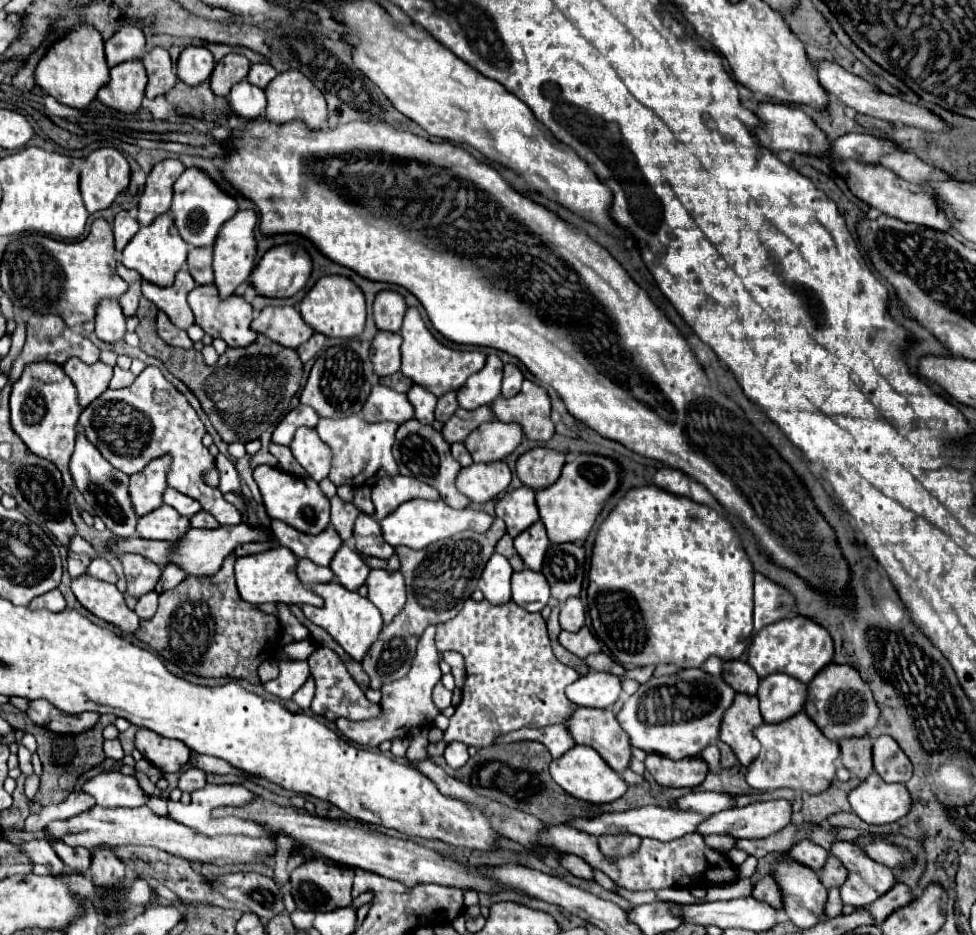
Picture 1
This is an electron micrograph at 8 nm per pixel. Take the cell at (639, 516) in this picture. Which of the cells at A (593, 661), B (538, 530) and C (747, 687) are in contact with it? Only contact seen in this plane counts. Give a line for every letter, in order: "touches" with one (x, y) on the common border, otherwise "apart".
A: touches (621, 663)
B: apart
C: touches (734, 659)

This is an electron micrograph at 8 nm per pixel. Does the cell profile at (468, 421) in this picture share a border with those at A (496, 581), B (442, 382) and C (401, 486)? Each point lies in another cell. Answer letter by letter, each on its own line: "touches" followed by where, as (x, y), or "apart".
A: apart
B: apart
C: apart

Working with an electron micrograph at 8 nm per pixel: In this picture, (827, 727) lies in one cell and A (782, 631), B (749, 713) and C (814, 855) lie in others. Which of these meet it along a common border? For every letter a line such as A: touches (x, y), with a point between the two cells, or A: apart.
A: touches (819, 671)
B: apart
C: apart

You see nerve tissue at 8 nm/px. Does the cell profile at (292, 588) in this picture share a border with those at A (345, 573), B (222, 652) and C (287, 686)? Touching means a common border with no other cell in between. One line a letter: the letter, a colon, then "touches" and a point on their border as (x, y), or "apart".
A: apart
B: touches (235, 576)
C: apart

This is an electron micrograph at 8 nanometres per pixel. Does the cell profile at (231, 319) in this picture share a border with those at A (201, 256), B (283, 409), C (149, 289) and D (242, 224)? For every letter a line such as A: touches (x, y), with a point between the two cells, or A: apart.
A: touches (205, 284)
B: touches (245, 346)
C: touches (189, 304)
D: touches (219, 293)

